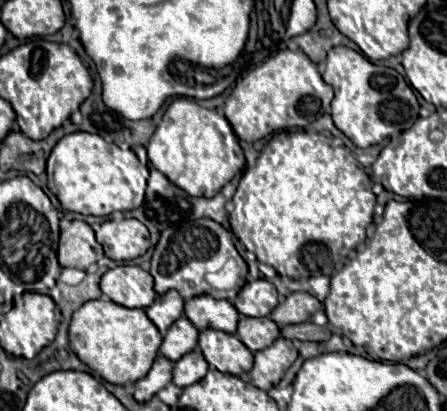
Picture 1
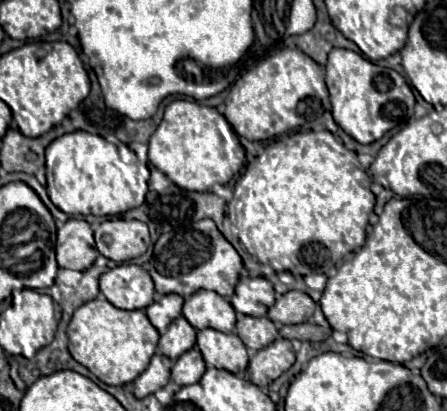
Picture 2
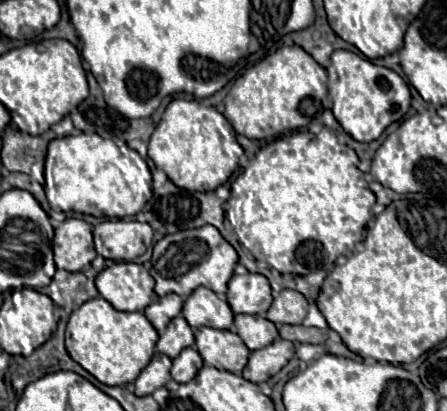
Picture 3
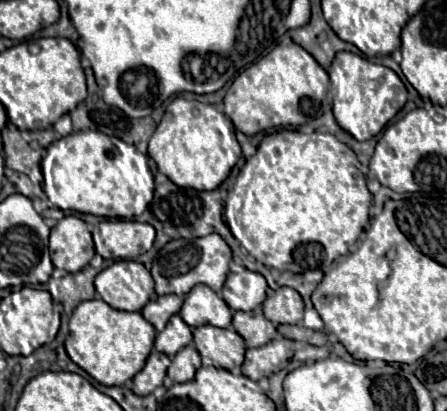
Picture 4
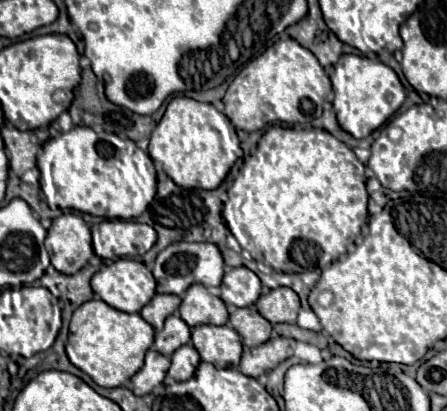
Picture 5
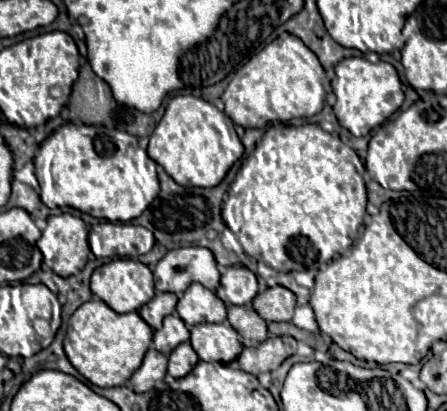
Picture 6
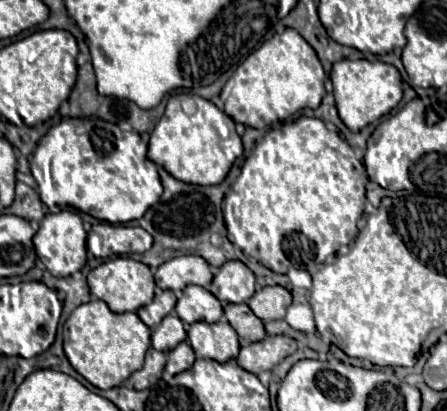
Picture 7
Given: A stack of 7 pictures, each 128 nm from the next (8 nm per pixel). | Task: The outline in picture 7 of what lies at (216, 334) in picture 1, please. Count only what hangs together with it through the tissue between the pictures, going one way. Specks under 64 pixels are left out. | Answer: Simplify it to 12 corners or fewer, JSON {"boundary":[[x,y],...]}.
{"boundary":[[224,320],[190,324],[196,358],[234,360],[236,330]]}

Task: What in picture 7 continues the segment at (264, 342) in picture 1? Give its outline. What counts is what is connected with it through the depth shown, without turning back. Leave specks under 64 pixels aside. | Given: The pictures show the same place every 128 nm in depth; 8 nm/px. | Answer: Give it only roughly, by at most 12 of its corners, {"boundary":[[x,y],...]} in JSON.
{"boundary":[[226,304],[224,316],[246,342],[266,336],[248,304]]}

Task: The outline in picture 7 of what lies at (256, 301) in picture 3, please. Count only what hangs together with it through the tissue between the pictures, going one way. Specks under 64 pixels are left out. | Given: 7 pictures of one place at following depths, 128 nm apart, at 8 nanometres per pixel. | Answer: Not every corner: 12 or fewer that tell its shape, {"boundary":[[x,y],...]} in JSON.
{"boundary":[[230,260],[210,292],[220,302],[246,302],[256,290],[248,266]]}

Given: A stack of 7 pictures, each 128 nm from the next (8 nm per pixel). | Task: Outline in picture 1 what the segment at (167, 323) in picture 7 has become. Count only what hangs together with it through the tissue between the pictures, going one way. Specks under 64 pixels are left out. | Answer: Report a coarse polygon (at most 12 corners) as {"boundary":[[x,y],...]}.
{"boundary":[[186,316],[172,324],[160,352],[176,362],[194,350],[198,330]]}

